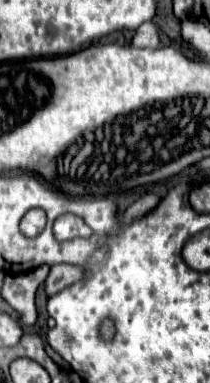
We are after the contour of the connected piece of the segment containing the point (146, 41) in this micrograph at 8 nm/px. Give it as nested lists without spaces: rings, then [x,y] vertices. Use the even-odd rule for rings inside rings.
[[[151,21],[143,23],[137,29],[137,33],[135,33],[133,41],[131,41],[131,47],[139,47],[139,49],[155,49],[155,47],[159,47],[159,31],[157,31],[157,27]]]

